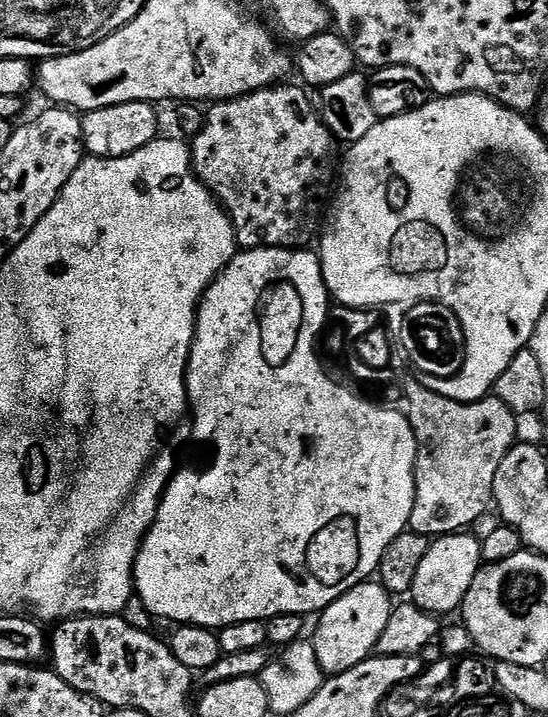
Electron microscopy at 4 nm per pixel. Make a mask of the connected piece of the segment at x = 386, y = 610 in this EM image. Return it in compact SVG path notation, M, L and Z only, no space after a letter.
M365 582L342 594L329 608L319 613L317 620L320 621L316 624L316 636L314 635L312 645L324 673L345 672L373 655L393 607L393 593L386 591L379 582Z

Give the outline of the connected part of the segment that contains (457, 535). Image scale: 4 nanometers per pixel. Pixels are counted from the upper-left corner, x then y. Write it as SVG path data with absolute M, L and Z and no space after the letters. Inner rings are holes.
M468 530L451 532L449 536L437 536L429 543L426 558L422 558L418 574L414 574L411 603L433 614L452 612L455 608L457 611L463 605L464 595L470 590L482 567L480 540L472 537L472 534Z

